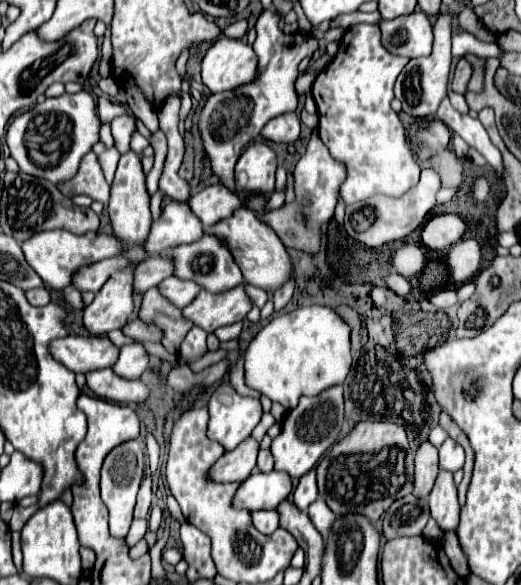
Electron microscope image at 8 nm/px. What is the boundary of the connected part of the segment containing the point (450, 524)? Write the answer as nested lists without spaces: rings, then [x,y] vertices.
[[[439,470],[437,482],[429,494],[429,508],[431,516],[437,524],[447,530],[457,530],[459,524],[459,500],[457,500],[457,486],[453,482],[453,474]]]

